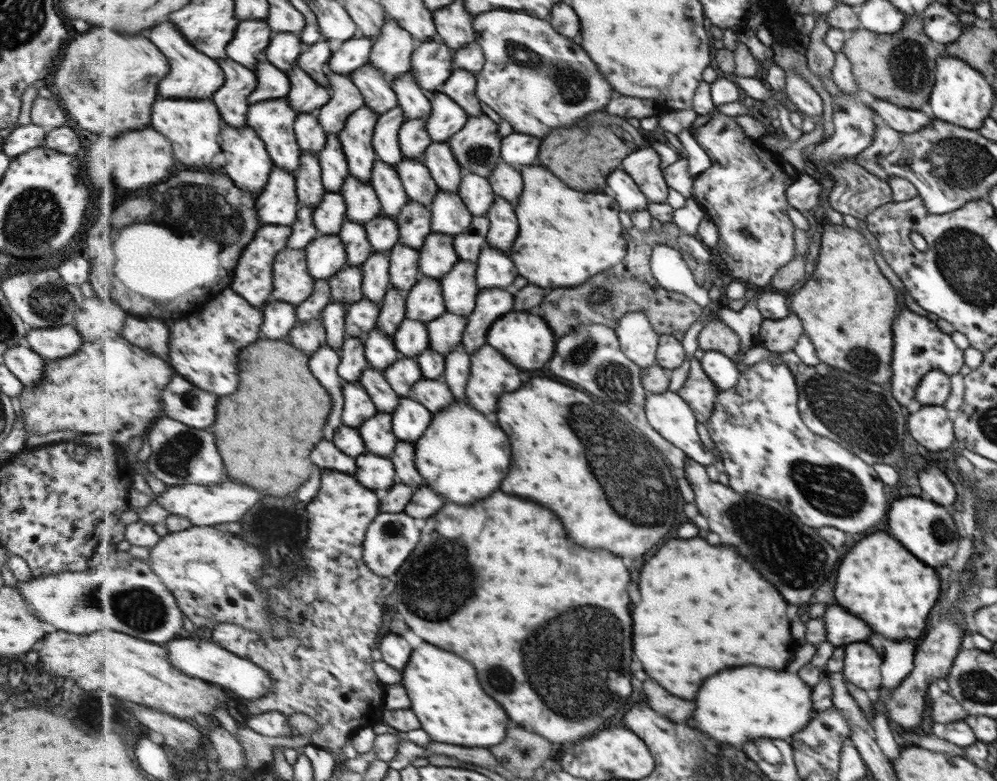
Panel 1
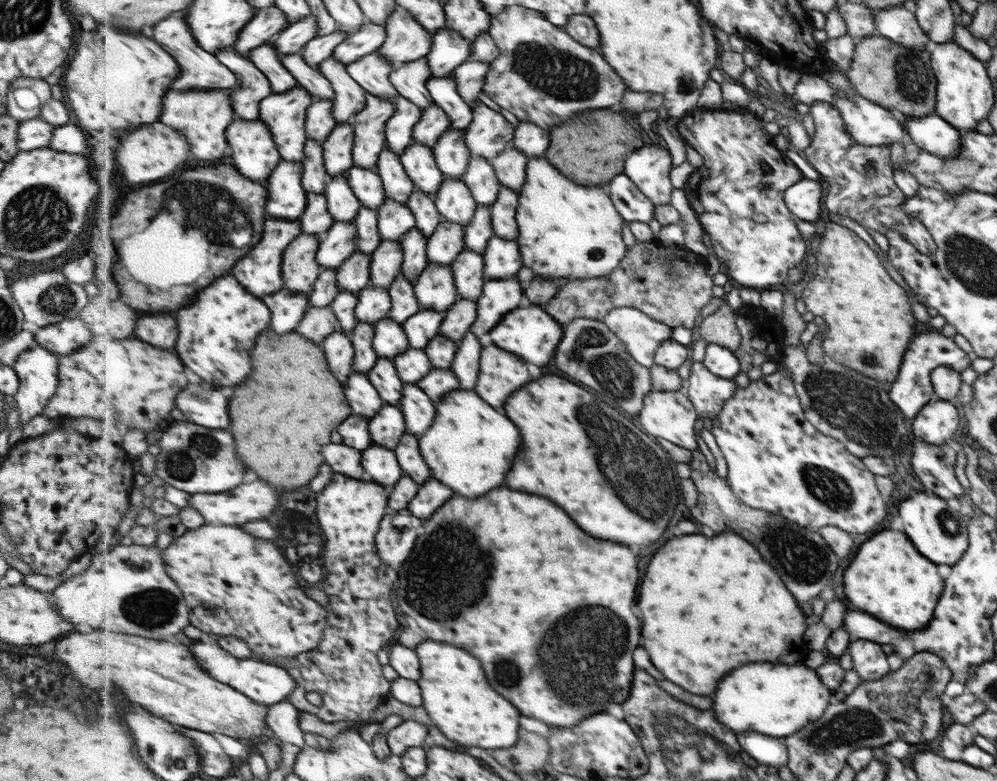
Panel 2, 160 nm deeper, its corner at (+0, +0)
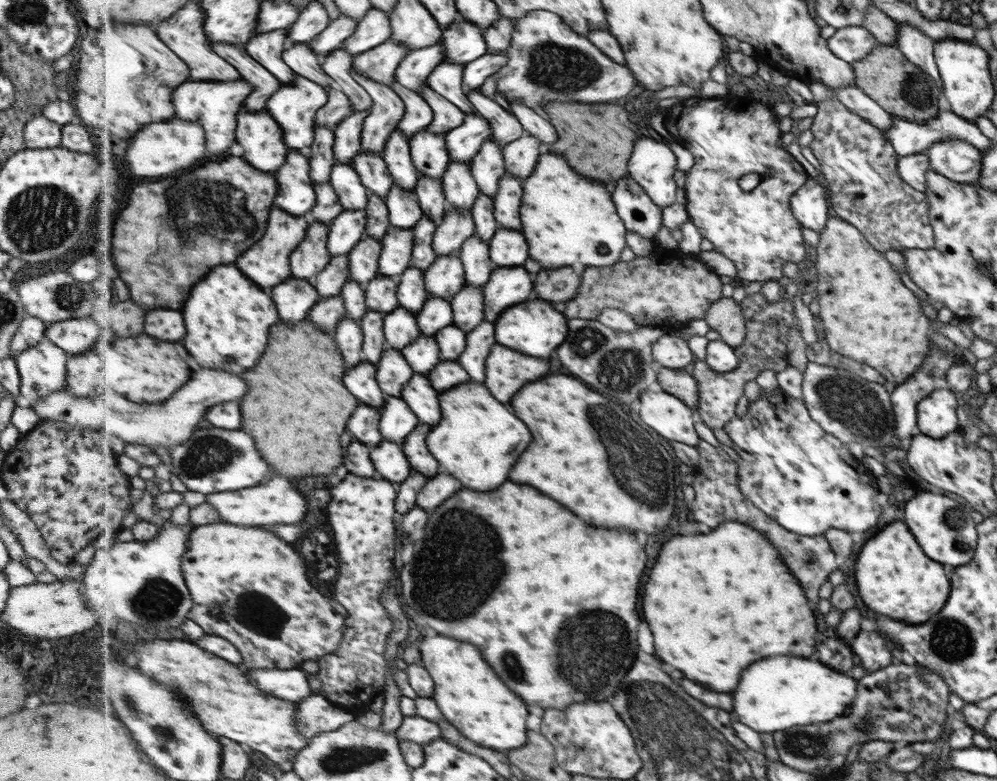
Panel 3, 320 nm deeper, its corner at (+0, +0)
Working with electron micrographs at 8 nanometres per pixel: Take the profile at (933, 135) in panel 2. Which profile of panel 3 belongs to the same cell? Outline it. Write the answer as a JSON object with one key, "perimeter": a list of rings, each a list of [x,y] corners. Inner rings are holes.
{"perimeter":[[[944,138],[924,152],[928,168],[953,182],[979,185],[981,155],[971,144],[956,138]]]}

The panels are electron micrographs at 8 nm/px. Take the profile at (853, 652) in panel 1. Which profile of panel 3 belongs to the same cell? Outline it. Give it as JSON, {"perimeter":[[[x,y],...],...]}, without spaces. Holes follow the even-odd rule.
{"perimeter":[[[861,630],[853,638],[853,644],[849,642],[848,646],[851,646],[850,651],[859,658],[866,673],[883,669],[892,661],[889,648],[885,646],[885,638],[877,632],[863,632]]]}

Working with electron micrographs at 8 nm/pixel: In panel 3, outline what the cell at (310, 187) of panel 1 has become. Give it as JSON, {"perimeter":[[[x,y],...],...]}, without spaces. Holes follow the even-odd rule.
{"perimeter":[[[316,126],[316,140],[307,151],[312,166],[312,179],[315,185],[329,183],[332,179],[333,167],[336,165],[333,145],[336,142],[336,132],[329,127]]]}

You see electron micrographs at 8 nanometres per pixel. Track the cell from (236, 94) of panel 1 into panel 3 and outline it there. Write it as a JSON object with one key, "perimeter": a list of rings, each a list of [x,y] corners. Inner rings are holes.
{"perimeter":[[[217,42],[217,54],[229,58],[229,62],[240,70],[242,79],[253,84],[253,94],[245,99],[244,110],[261,112],[267,108],[273,95],[284,86],[277,76],[248,53],[245,46]]]}

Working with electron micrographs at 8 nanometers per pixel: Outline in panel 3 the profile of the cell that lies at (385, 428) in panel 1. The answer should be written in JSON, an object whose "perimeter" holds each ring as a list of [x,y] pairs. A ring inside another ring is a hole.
{"perimeter":[[[386,395],[381,411],[380,429],[385,441],[402,445],[421,423],[417,413],[403,398]]]}

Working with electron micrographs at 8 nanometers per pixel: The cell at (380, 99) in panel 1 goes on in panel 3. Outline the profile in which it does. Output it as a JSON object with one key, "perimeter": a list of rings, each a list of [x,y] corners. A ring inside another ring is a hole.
{"perimeter":[[[391,38],[383,44],[354,57],[354,67],[367,78],[385,86],[396,81],[396,72],[410,48]]]}

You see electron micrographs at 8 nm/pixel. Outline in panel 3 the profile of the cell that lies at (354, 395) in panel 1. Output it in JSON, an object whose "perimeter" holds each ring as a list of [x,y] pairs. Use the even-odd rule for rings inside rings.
{"perimeter":[[[363,360],[351,367],[349,374],[345,376],[345,386],[349,386],[353,394],[357,394],[361,404],[382,408],[387,394],[377,380],[377,370],[377,364]]]}

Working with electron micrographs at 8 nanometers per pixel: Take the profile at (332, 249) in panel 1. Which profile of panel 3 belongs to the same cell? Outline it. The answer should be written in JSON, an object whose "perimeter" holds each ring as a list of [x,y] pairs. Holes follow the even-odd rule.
{"perimeter":[[[346,210],[329,228],[329,250],[332,256],[349,254],[366,235],[367,210]]]}

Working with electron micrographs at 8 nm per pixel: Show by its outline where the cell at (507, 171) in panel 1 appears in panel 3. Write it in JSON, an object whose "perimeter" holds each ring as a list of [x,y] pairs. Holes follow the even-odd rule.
{"perimeter":[[[531,134],[523,135],[519,140],[503,148],[506,172],[525,180],[533,174],[545,150],[548,148],[543,148],[543,142],[539,137]]]}

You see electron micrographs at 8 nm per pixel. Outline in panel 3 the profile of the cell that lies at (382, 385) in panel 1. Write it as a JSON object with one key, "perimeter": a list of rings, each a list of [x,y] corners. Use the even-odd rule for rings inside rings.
{"perimeter":[[[387,348],[377,366],[380,387],[387,395],[402,398],[405,385],[415,376],[402,350]]]}

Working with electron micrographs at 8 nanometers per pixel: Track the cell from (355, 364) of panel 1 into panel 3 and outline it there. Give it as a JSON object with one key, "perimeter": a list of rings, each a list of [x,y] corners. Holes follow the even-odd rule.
{"perimeter":[[[369,310],[360,320],[364,328],[365,360],[377,364],[387,349],[387,337],[384,331],[384,320],[387,313]]]}

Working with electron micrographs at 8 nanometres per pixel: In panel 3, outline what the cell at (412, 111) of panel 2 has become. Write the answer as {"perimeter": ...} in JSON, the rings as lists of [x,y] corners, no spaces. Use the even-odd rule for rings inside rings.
{"perimeter":[[[395,81],[391,88],[400,95],[405,102],[405,117],[397,129],[401,129],[409,138],[419,131],[427,129],[433,123],[434,112],[422,95],[405,88]]]}

